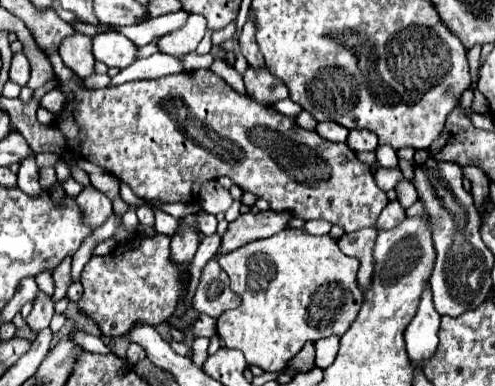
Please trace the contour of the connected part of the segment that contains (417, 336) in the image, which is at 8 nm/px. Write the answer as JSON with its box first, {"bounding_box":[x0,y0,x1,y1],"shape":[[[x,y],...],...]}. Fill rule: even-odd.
{"bounding_box":[404,289,440,369],"shape":[[[426,289],[420,299],[416,317],[412,319],[412,323],[404,333],[408,357],[418,369],[424,367],[424,361],[434,357],[438,349],[438,329],[440,329],[440,315],[432,305],[432,291]]]}

